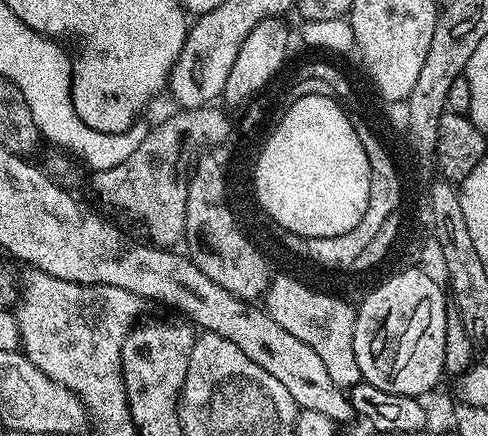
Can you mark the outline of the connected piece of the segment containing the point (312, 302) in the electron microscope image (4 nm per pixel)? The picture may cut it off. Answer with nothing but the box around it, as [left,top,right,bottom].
[264,276,362,391]

